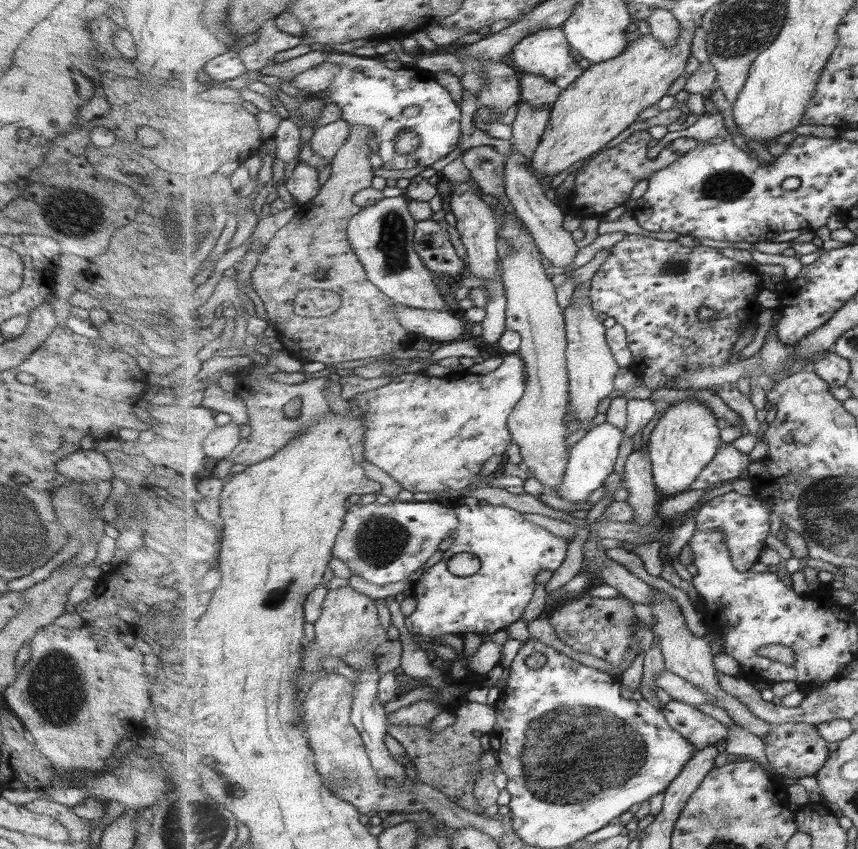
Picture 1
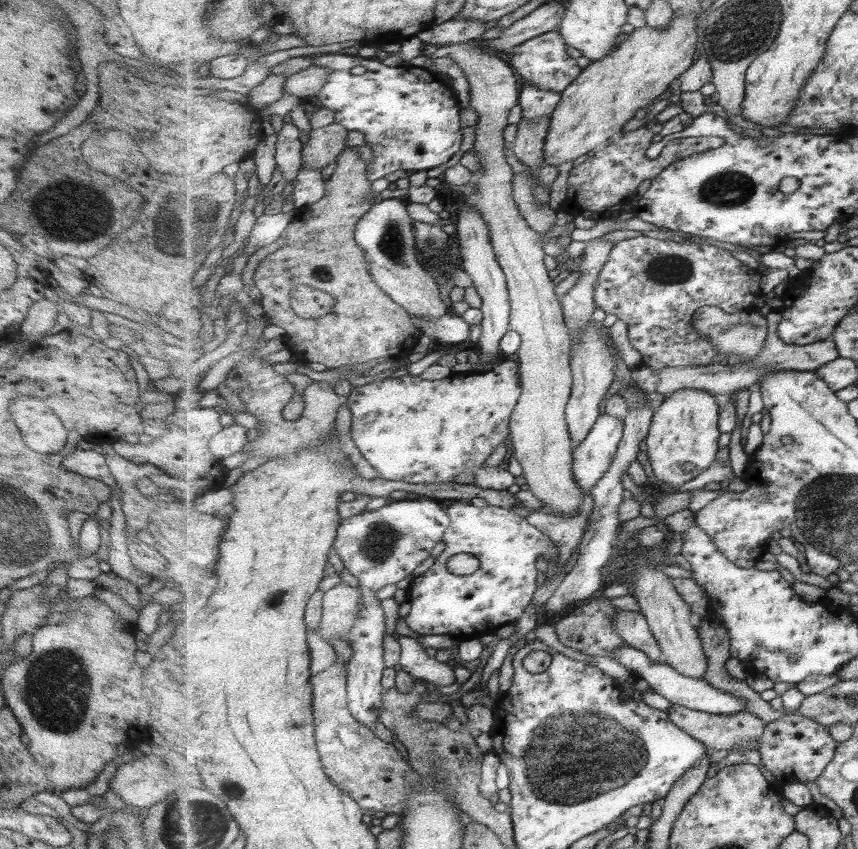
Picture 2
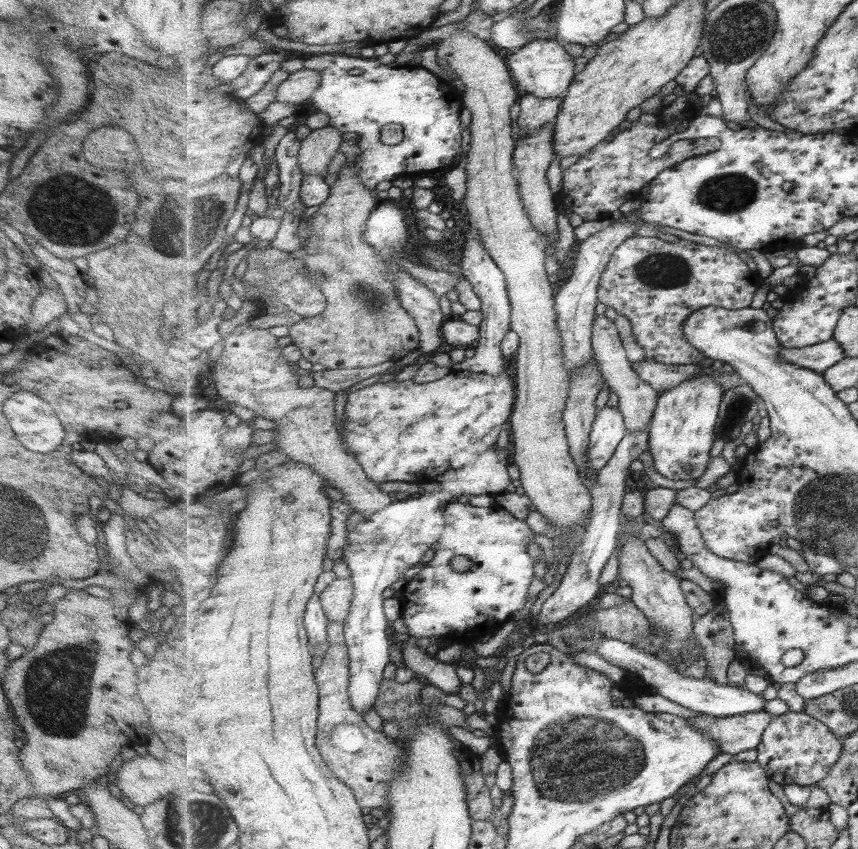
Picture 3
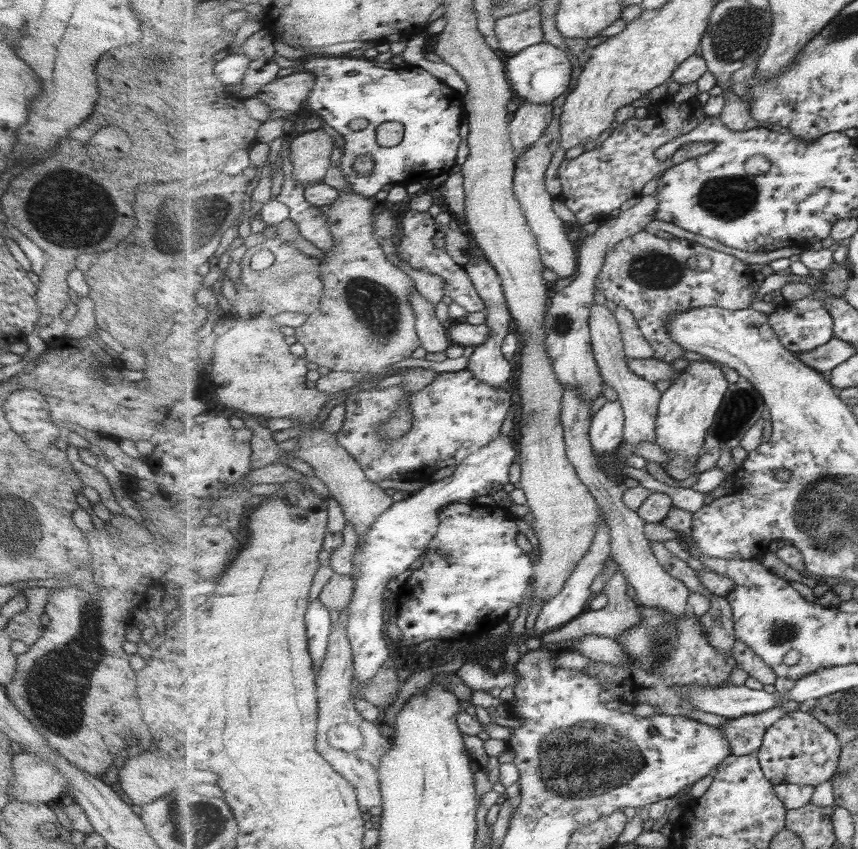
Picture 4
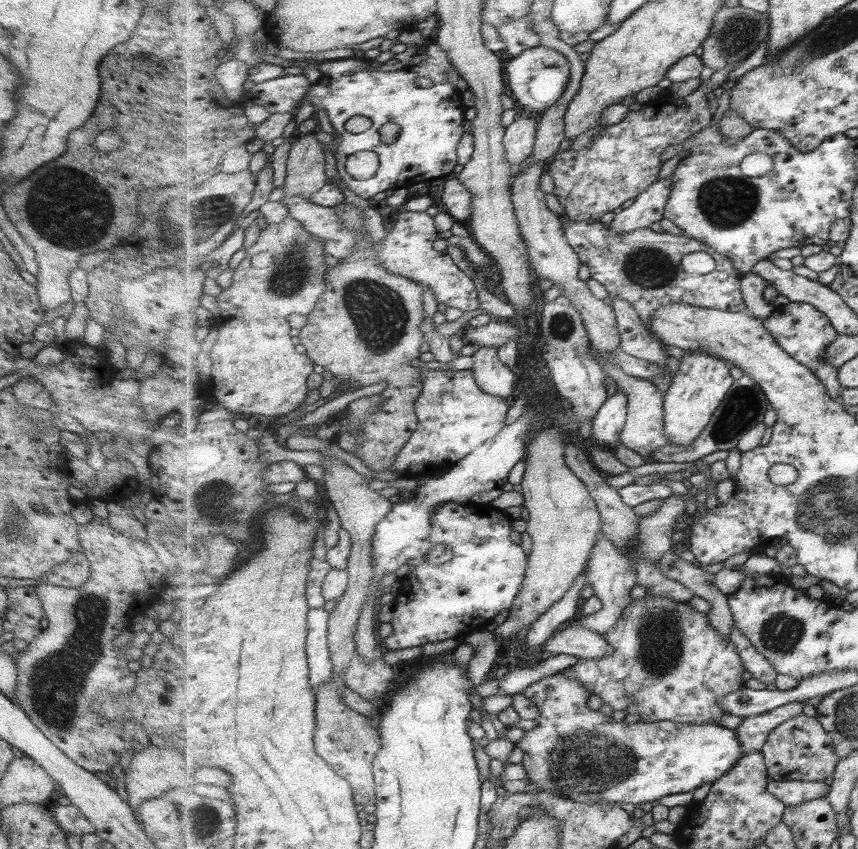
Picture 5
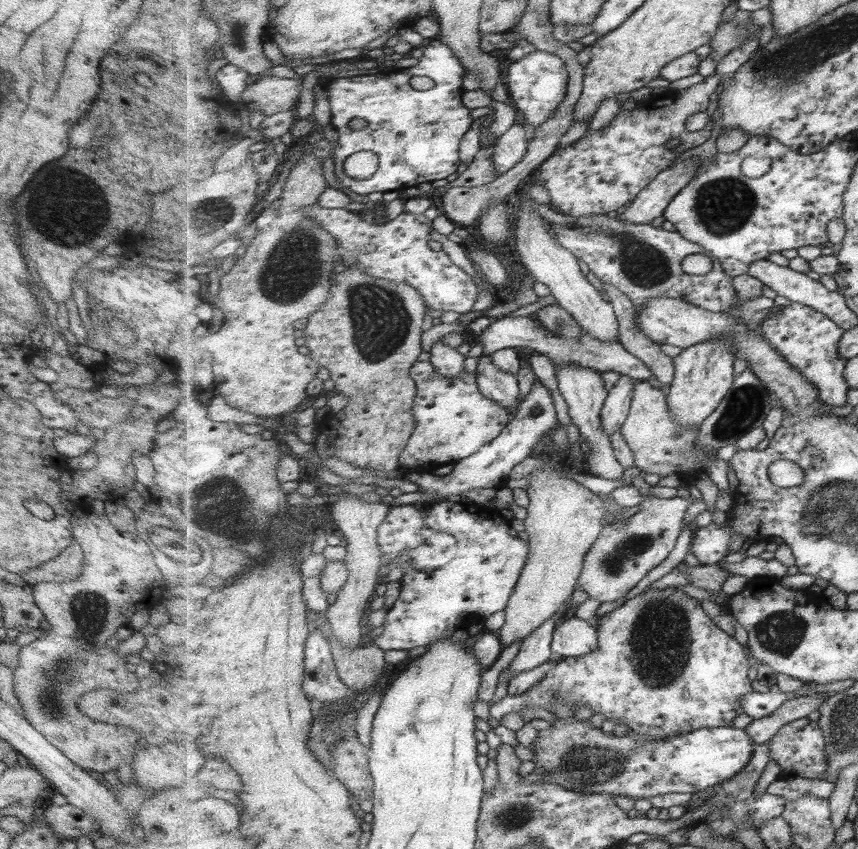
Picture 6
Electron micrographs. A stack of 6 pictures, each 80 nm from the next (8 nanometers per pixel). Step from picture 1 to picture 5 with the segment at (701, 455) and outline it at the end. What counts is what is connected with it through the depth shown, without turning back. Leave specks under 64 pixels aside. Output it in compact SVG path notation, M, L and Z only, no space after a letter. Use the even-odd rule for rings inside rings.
M688 351L680 359L679 369L665 393L665 432L673 445L691 446L699 439L736 380L731 378L726 360L709 356L706 352Z

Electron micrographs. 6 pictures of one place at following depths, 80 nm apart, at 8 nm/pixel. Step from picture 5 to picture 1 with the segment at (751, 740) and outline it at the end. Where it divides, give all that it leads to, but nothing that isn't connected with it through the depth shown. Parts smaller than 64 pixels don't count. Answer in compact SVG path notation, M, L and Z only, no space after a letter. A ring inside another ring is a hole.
M670 700L662 711L669 724L690 740L696 750L717 746L723 738L726 740L729 736L729 727L726 724L689 703Z

